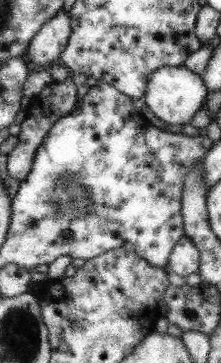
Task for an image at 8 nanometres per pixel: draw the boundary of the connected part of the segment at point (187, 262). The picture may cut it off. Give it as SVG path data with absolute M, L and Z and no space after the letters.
M187 236L182 237L169 257L169 263L163 267L168 273L188 277L200 270L201 256L199 248Z

